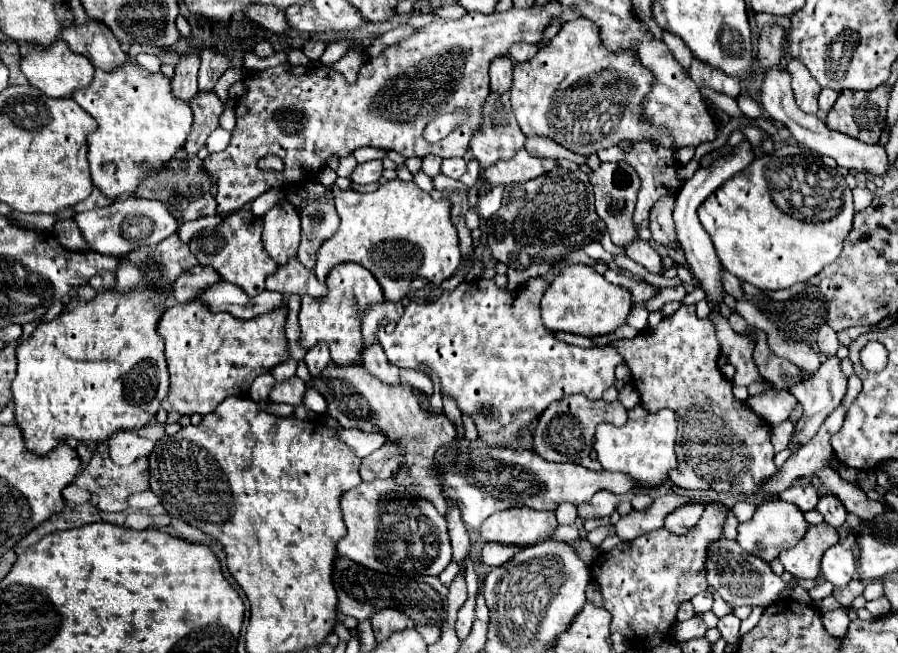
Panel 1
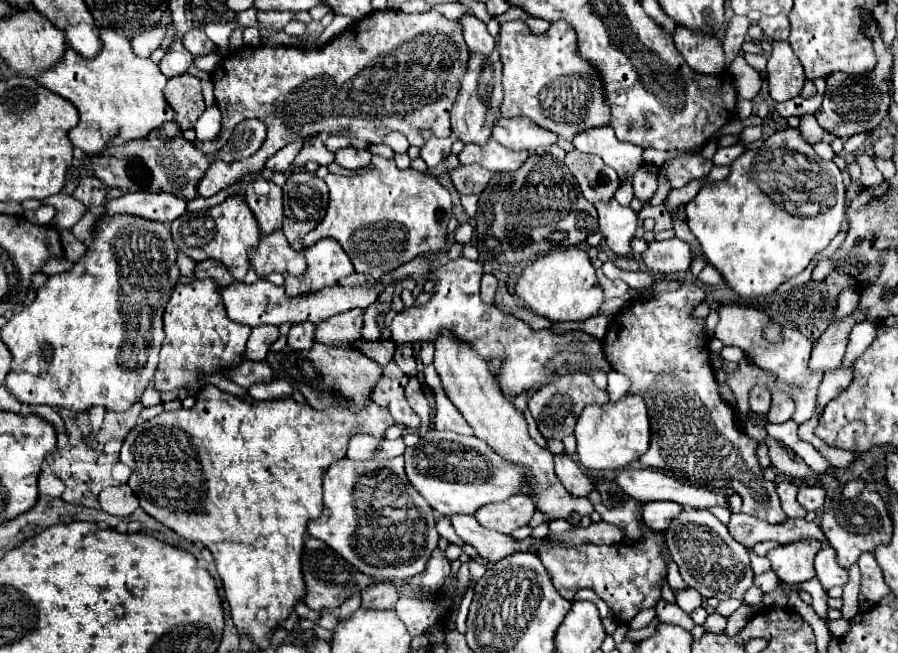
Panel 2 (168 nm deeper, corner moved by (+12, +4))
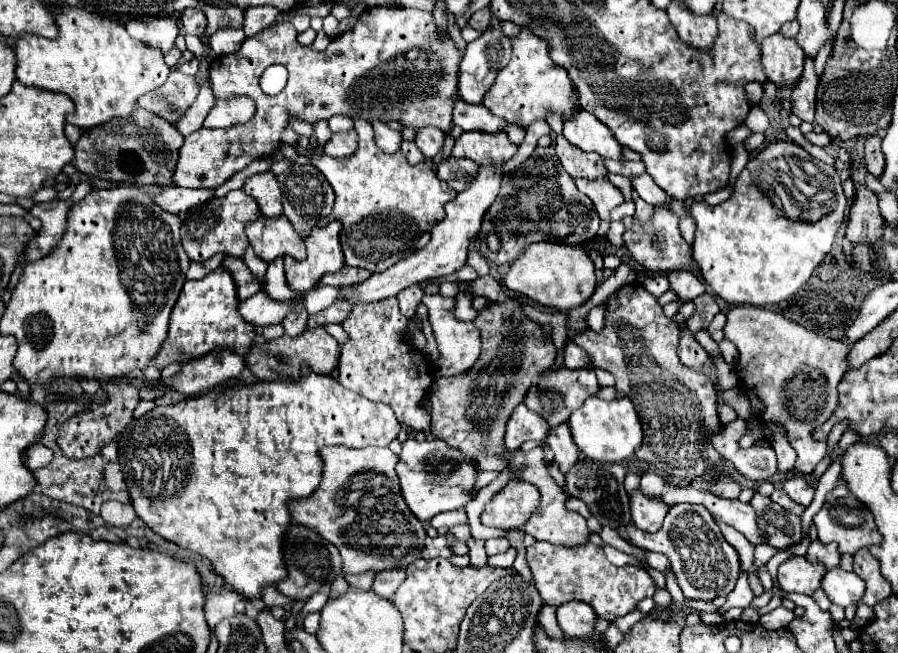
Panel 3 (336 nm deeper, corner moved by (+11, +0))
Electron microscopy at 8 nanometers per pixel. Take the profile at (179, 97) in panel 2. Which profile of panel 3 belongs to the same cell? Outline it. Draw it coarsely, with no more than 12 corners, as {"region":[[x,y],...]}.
{"region":[[171,71],[167,83],[139,97],[139,107],[169,123],[191,107],[197,81]]}

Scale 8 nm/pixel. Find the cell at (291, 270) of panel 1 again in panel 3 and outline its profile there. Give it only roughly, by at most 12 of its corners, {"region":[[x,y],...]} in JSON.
{"region":[[283,213],[259,215],[245,233],[267,263],[281,255],[305,259],[305,241]]}

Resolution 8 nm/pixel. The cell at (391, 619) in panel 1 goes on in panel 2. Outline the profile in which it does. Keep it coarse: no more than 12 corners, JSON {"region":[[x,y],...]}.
{"region":[[392,583],[362,591],[364,609],[394,609],[398,591]]}

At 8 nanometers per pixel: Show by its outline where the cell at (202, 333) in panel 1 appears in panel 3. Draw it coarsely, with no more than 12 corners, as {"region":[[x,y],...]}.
{"region":[[229,271],[187,281],[159,369],[249,347]]}

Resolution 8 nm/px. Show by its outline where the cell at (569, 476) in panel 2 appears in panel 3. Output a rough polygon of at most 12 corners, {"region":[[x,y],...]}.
{"region":[[567,423],[549,429],[547,443],[561,471],[577,463]]}

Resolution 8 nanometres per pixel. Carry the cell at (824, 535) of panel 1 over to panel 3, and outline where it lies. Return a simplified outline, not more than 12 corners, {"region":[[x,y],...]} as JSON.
{"region":[[805,557],[779,565],[785,593],[813,595],[827,573]]}

